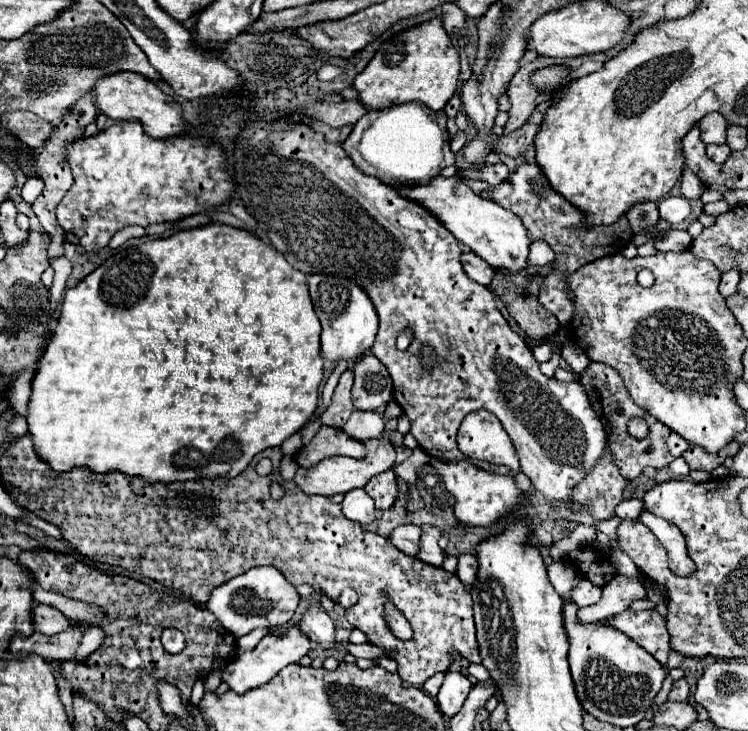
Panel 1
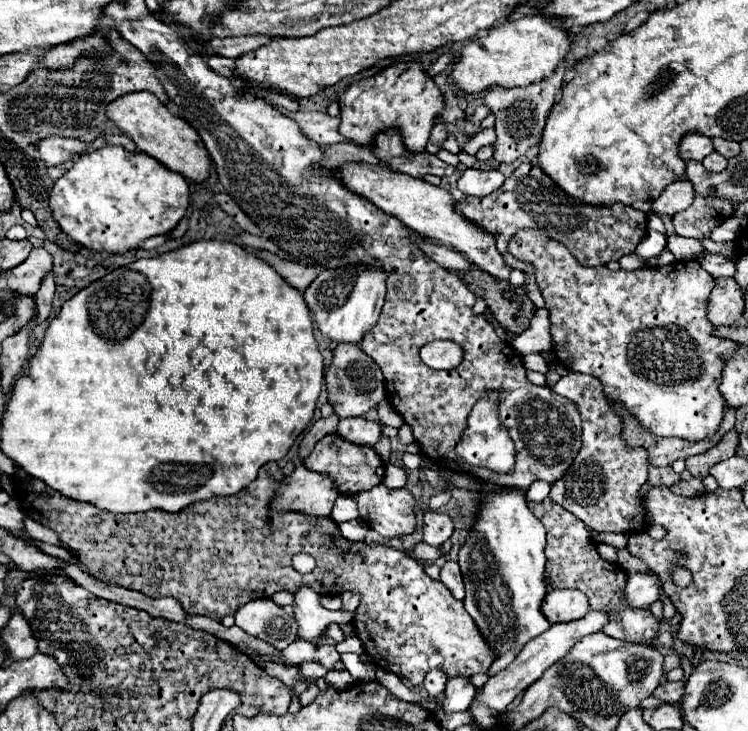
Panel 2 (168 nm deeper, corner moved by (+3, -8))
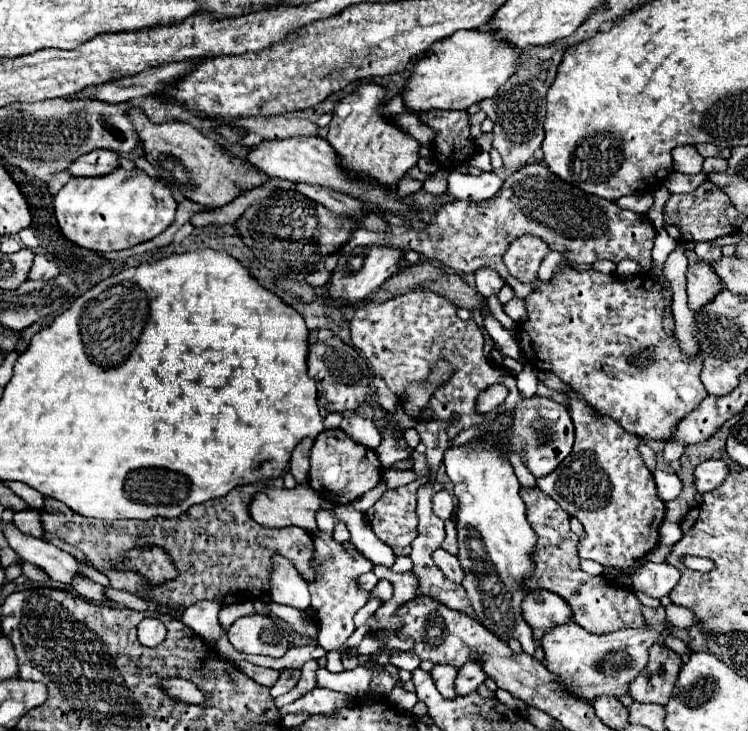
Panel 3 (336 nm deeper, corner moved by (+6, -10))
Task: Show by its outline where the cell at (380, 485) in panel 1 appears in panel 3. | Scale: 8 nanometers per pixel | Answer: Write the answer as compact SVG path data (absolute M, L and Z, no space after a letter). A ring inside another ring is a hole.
M422 478L384 492L384 496L366 512L366 520L374 534L388 544L396 556L408 556L410 542L414 540L414 534L418 534L416 490L420 484L424 484Z

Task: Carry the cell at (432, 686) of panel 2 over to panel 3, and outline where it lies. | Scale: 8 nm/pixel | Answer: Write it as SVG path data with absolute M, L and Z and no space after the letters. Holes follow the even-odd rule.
M434 666L432 670L430 670L430 674L432 674L432 680L434 680L434 684L436 684L436 688L440 690L440 694L444 696L444 698L454 698L456 694L454 694L454 678L456 678L456 670L452 668L452 666Z

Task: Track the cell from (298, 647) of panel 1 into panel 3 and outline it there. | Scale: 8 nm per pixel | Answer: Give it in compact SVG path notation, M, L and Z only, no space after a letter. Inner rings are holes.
M182 678L166 680L164 688L166 688L166 692L170 692L170 698L173 700L181 701L181 698L183 698L186 703L204 704L206 702L204 694L192 682L182 680Z

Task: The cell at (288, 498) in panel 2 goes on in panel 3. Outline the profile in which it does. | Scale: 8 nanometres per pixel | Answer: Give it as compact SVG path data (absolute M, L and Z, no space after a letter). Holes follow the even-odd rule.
M308 484L294 488L264 488L254 496L250 514L266 528L300 526L304 530L318 530L316 512L322 508L322 498L310 490Z

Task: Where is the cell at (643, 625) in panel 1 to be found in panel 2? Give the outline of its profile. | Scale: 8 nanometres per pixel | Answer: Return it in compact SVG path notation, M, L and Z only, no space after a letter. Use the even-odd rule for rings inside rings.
M545 498L543 502L529 502L529 510L543 522L547 530L547 570L551 574L553 588L573 588L585 592L591 610L607 612L609 620L603 628L607 636L625 642L653 642L659 632L659 618L649 612L649 606L629 608L629 604L625 604L627 572L623 572L617 564L605 562L597 554L595 542L591 540L585 524L577 516L555 504L551 498Z

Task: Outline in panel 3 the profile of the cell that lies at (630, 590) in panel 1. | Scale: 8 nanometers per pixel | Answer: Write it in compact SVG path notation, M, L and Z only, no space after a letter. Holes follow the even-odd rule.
M646 562L642 566L636 566L630 572L632 588L638 592L644 592L652 598L666 596L680 580L680 572L674 566L668 564L654 564Z

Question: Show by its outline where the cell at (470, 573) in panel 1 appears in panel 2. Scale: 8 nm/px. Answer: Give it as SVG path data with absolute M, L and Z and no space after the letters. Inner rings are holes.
M446 561L443 566L441 566L439 580L449 588L449 592L451 592L457 600L464 599L465 587L463 580L461 580L461 571L457 562Z

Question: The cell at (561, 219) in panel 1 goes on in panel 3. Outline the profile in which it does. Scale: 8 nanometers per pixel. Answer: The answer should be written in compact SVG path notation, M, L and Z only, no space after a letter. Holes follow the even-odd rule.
M526 164L516 170L512 176L504 180L504 186L498 196L484 200L484 202L466 202L466 200L450 200L446 202L432 218L430 226L424 232L412 228L398 228L390 226L390 236L378 236L374 232L356 228L352 230L352 238L338 253L323 259L320 267L332 272L338 263L339 256L354 249L354 246L388 246L394 248L414 248L430 260L442 262L446 268L460 270L460 274L476 272L482 266L492 266L506 284L510 284L516 292L516 298L526 298L532 290L530 284L518 282L514 276L508 274L502 256L506 246L522 236L534 234L544 238L552 250L564 254L568 262L576 264L594 264L598 260L612 260L620 262L624 258L634 258L648 270L650 250L654 244L654 226L644 214L636 214L630 210L622 210L616 202L604 200L600 196L586 194L576 186L562 182L554 176L544 164Z

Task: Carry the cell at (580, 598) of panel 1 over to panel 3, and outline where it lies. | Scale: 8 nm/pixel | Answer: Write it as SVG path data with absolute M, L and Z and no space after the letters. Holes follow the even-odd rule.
M530 592L526 594L526 602L522 602L522 612L526 614L526 622L530 622L532 628L552 630L556 626L572 622L572 610L570 604L564 602L554 592Z

